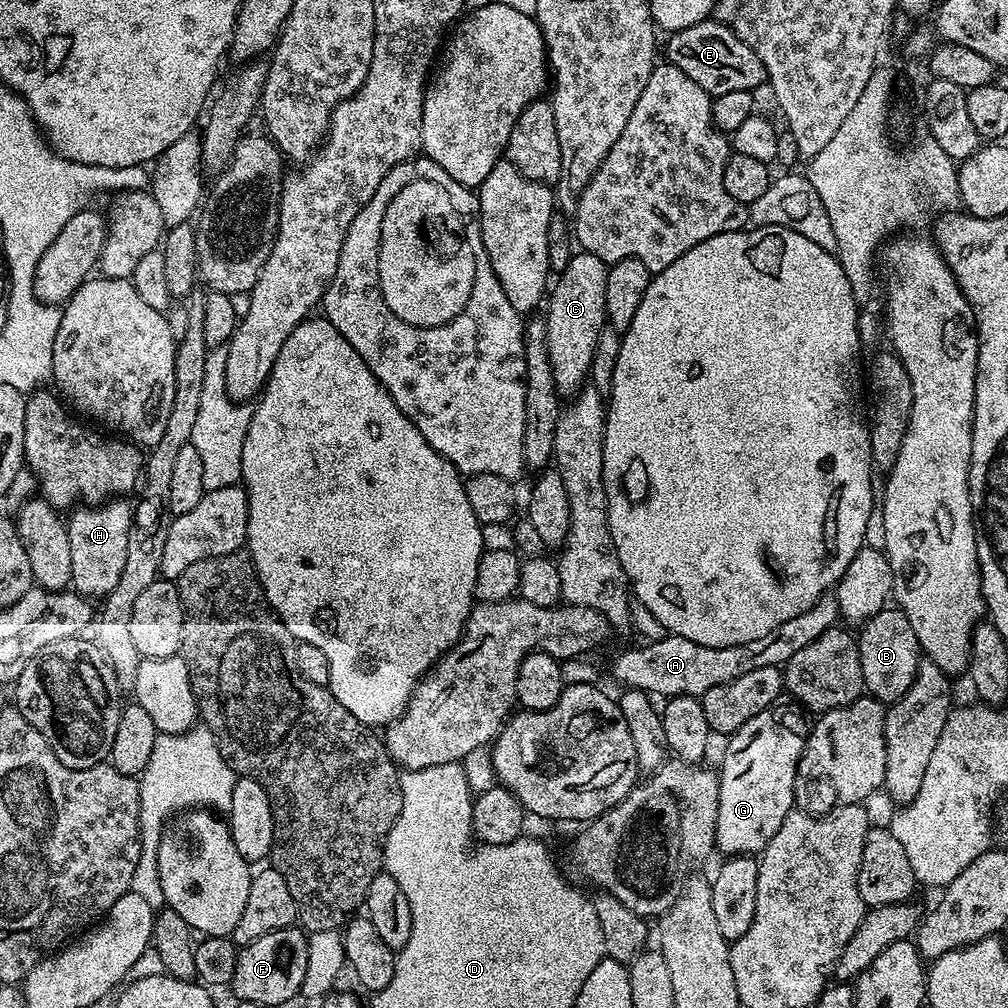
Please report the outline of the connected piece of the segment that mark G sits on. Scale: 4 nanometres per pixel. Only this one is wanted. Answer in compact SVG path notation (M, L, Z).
M791 703L771 704L762 714L754 714L737 732L727 737L724 757L720 760L718 775L718 818L716 819L716 848L724 851L725 857L750 856L763 852L764 848L778 834L786 814L794 810L796 803L796 771L800 755L804 753L804 742L808 739L810 720L799 707Z

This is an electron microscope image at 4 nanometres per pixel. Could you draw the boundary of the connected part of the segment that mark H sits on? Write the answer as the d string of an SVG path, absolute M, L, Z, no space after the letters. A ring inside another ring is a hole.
M112 498L107 502L99 506L80 506L71 513L72 516L67 517L66 525L70 540L70 551L71 551L71 569L73 570L71 587L75 591L79 592L81 596L85 598L93 598L92 596L97 596L97 598L103 598L110 594L110 590L114 590L114 586L118 586L118 578L122 578L122 566L126 566L126 542L128 541L128 535L130 534L130 526L132 525L132 510L133 505L131 503L127 504L127 499L124 498Z

